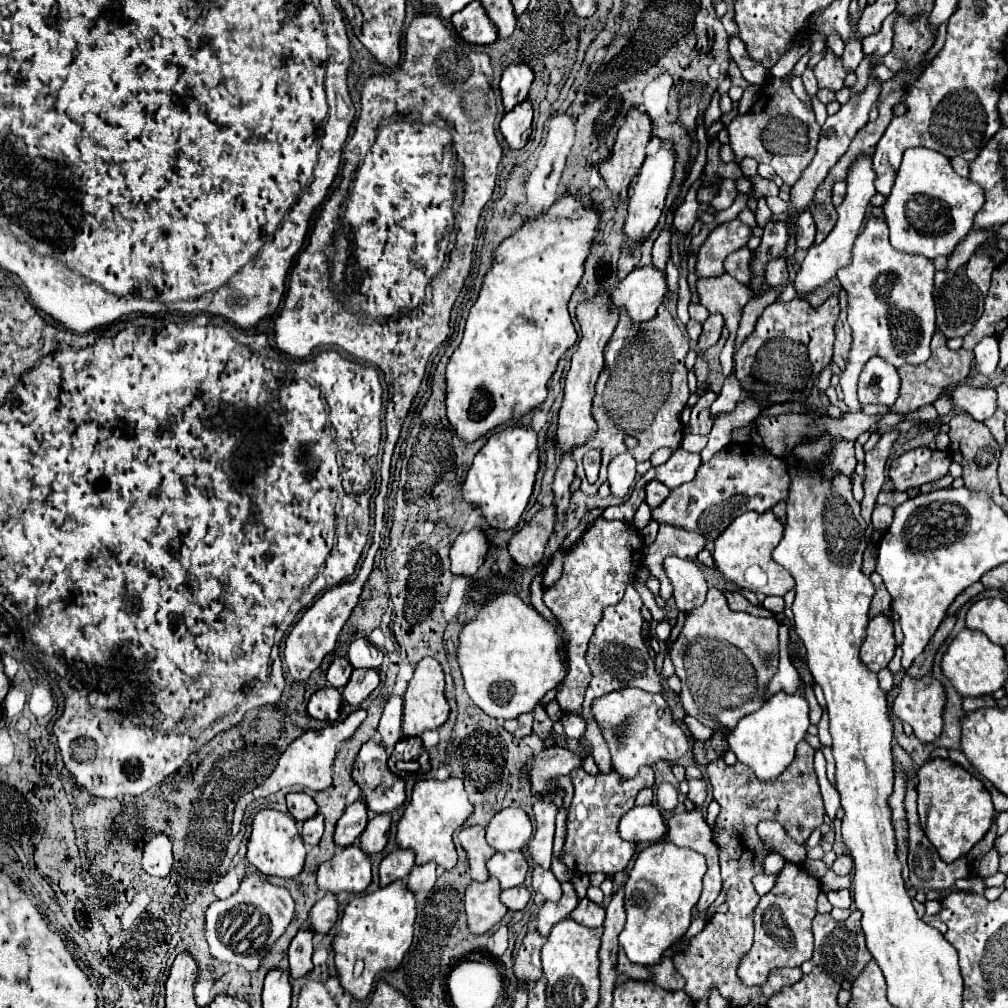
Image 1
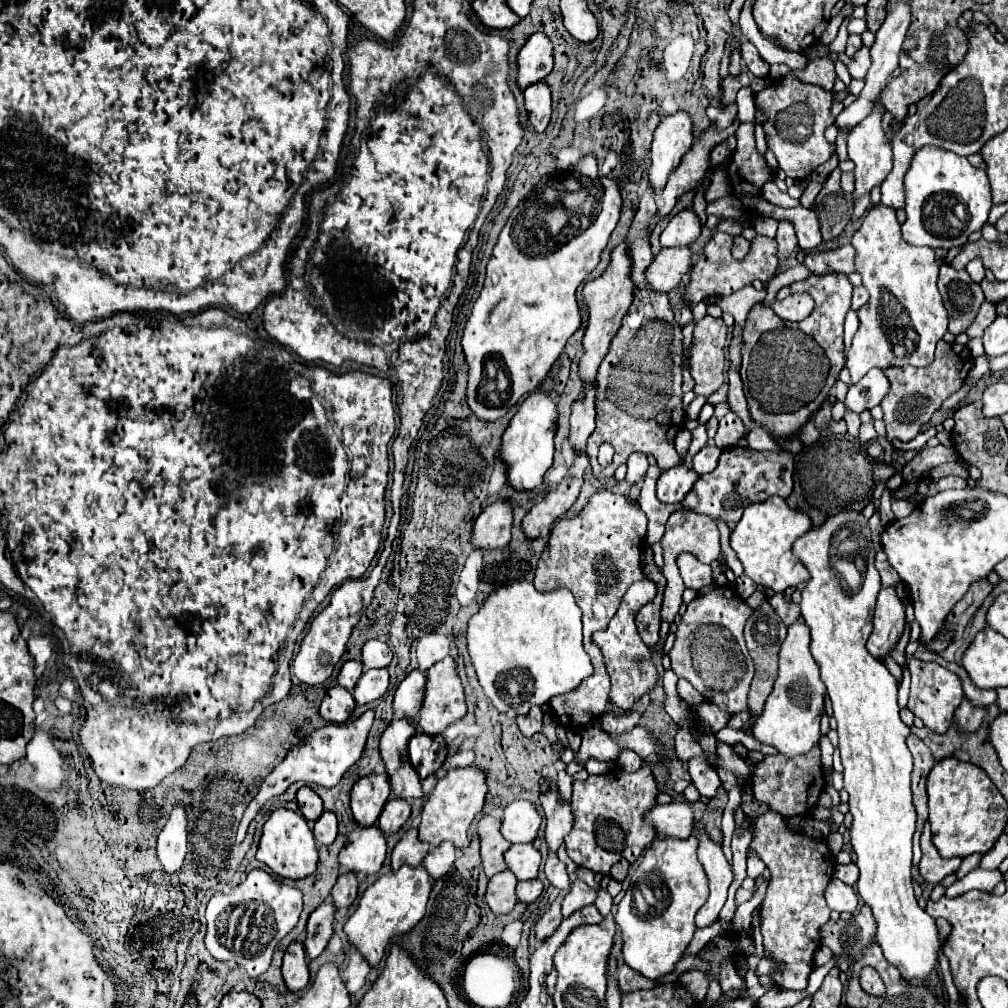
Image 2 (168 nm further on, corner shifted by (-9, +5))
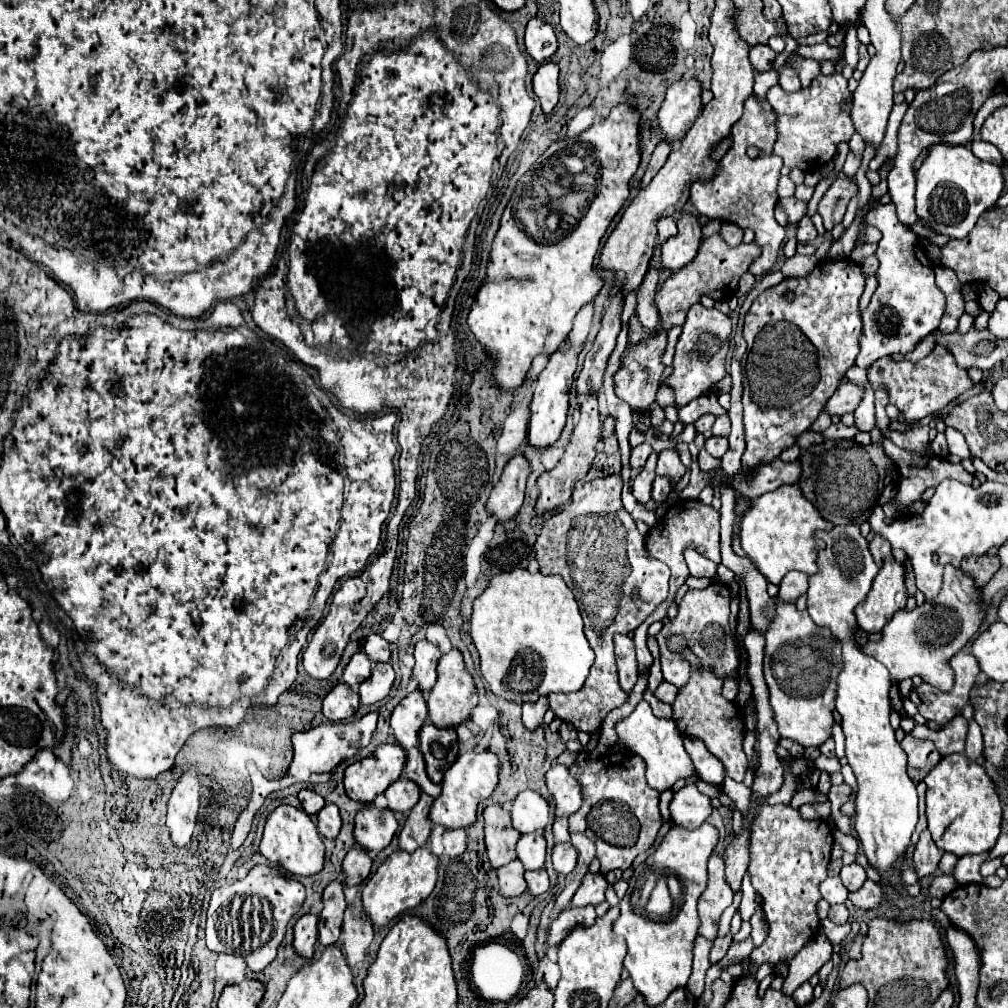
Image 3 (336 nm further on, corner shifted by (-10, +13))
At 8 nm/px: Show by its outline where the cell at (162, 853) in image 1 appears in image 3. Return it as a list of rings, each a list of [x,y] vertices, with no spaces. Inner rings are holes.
[[[189,769],[175,785],[169,799],[167,827],[173,845],[177,847],[187,845],[187,839],[191,839],[191,829],[195,827],[197,811],[199,811],[199,779],[197,773]]]

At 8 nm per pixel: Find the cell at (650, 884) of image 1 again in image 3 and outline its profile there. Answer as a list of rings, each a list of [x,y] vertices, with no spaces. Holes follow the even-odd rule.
[[[709,823],[689,831],[683,827],[673,825],[667,835],[663,837],[661,845],[649,855],[629,879],[629,889],[619,903],[619,917],[613,923],[613,931],[621,935],[627,943],[627,957],[623,961],[625,969],[629,971],[633,985],[639,993],[643,993],[647,1005],[659,1005],[667,999],[667,995],[677,989],[685,987],[691,975],[691,961],[693,961],[693,941],[697,937],[699,917],[697,917],[697,899],[701,897],[707,885],[707,859],[717,845],[717,829]],[[673,875],[681,887],[681,899],[675,899],[673,909],[667,917],[647,915],[645,905],[649,901],[653,881],[667,879]]]

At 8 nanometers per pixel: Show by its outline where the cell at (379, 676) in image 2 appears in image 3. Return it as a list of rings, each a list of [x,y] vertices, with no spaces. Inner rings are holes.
[[[375,663],[369,679],[365,679],[359,687],[361,703],[371,705],[371,703],[385,699],[391,691],[393,681],[395,681],[395,671],[393,671],[391,663]]]

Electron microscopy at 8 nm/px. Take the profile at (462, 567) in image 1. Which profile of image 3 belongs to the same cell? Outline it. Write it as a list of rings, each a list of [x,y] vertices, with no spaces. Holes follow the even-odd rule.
[[[515,455],[507,463],[499,483],[493,487],[485,505],[487,513],[495,515],[499,523],[505,523],[517,515],[519,507],[523,505],[527,477],[529,477],[527,461],[523,459],[523,455]]]

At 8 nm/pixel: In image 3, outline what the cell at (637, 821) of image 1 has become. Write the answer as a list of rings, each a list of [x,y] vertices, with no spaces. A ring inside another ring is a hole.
[[[685,785],[673,795],[669,813],[675,825],[695,829],[711,815],[711,799],[699,793],[695,785]]]

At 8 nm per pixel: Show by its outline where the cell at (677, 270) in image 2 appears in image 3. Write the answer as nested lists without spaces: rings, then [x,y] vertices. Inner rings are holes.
[[[677,215],[679,233],[661,245],[661,265],[667,271],[679,271],[689,265],[701,243],[701,227],[693,215]]]

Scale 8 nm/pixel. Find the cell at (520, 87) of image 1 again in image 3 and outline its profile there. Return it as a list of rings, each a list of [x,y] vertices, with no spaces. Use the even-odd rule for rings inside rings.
[[[531,19],[525,31],[525,47],[533,61],[545,63],[557,51],[557,37],[553,27],[541,19]]]

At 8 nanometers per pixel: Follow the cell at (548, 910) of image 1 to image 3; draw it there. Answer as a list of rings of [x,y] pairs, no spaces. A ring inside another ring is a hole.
[[[587,873],[581,881],[581,887],[577,889],[577,893],[571,899],[571,907],[585,907],[585,905],[599,905],[601,901],[605,901],[605,889],[607,889],[607,881],[603,877],[603,873]]]

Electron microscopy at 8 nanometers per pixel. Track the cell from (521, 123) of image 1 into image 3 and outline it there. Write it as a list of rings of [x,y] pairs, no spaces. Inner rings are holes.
[[[543,63],[533,75],[533,93],[539,97],[545,115],[553,111],[559,99],[559,67],[553,63]]]

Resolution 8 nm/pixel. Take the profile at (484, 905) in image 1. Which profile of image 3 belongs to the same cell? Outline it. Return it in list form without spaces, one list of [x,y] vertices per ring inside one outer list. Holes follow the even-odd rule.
[[[513,861],[509,865],[503,865],[497,869],[497,877],[499,877],[499,893],[503,897],[517,897],[527,889],[527,883],[523,879],[523,865],[521,861]]]

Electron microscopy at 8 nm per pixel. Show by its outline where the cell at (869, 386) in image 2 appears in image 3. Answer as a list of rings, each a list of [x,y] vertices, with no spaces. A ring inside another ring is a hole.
[[[841,383],[839,389],[833,393],[833,397],[827,401],[825,409],[831,415],[845,415],[853,413],[863,399],[863,387],[855,383]]]

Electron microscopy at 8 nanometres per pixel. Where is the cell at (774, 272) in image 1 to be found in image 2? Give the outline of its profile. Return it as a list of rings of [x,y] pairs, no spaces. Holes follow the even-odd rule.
[[[780,221],[778,233],[776,233],[776,243],[778,243],[778,257],[786,257],[792,253],[798,243],[796,243],[796,231],[790,221]]]

